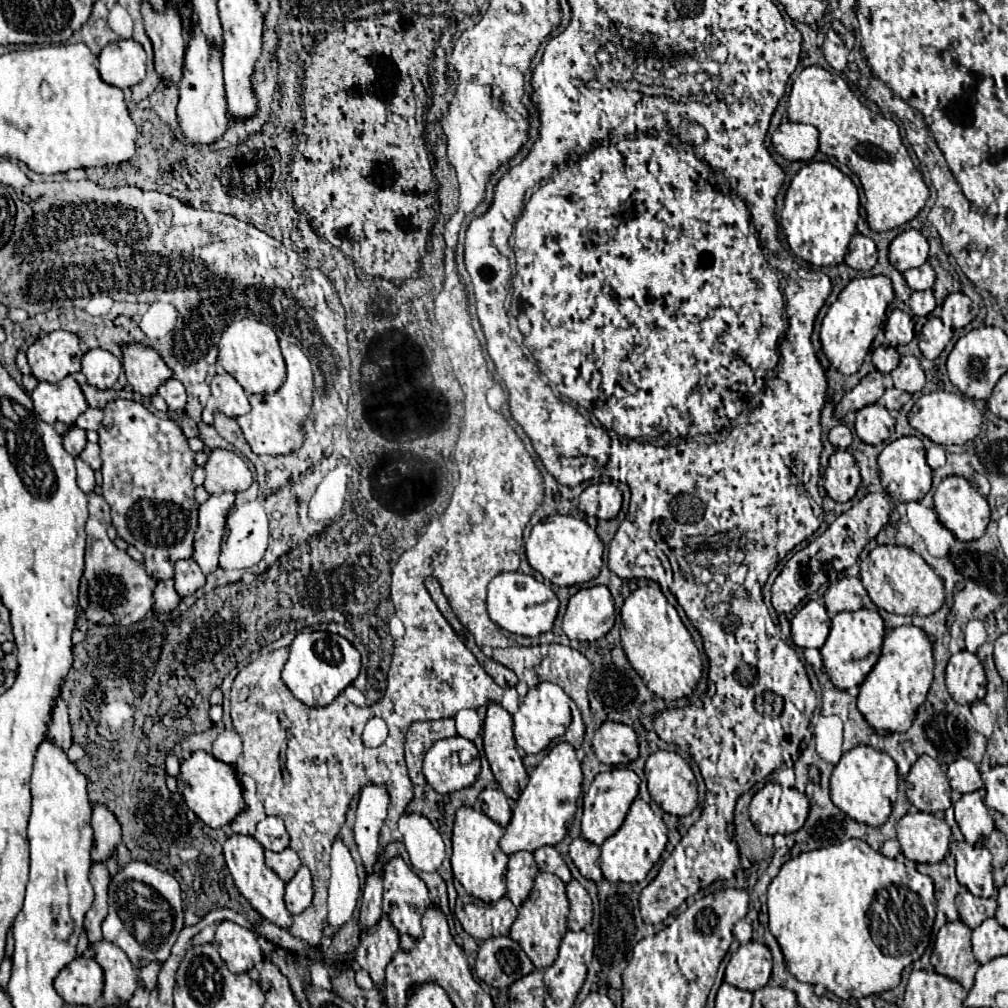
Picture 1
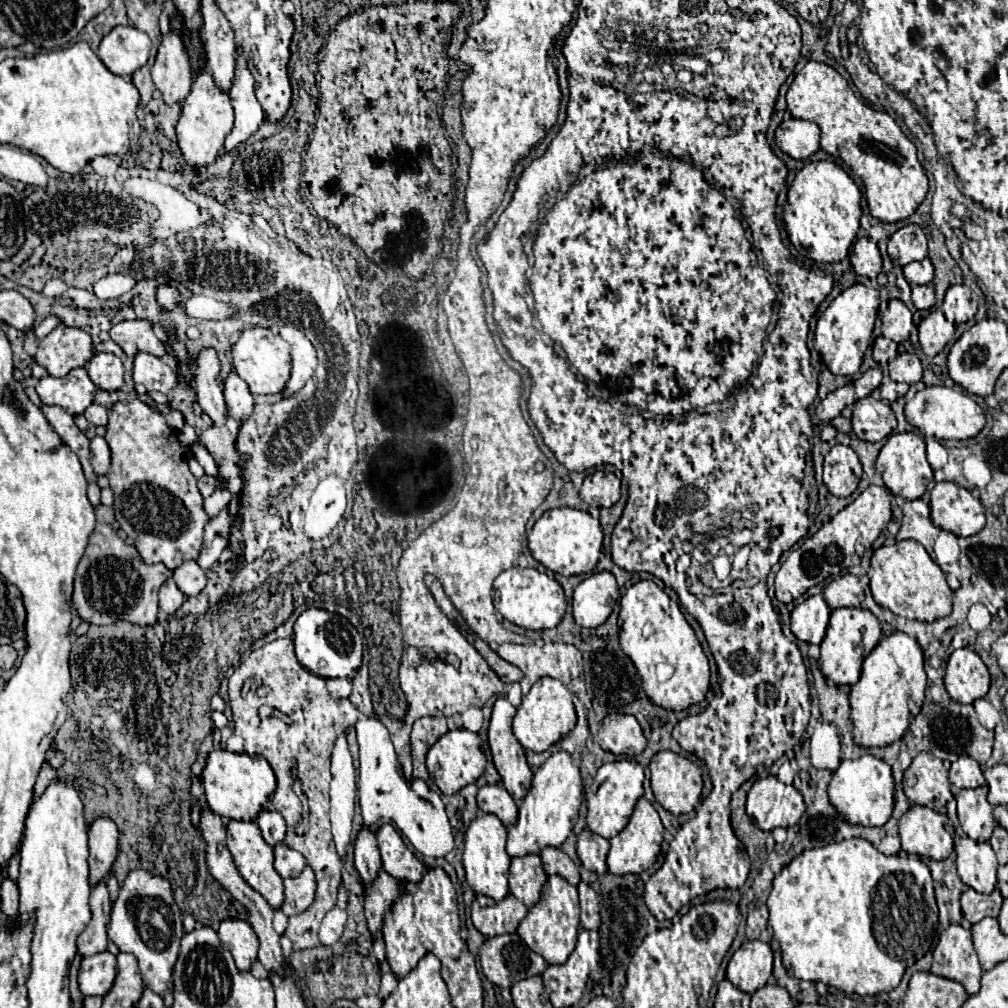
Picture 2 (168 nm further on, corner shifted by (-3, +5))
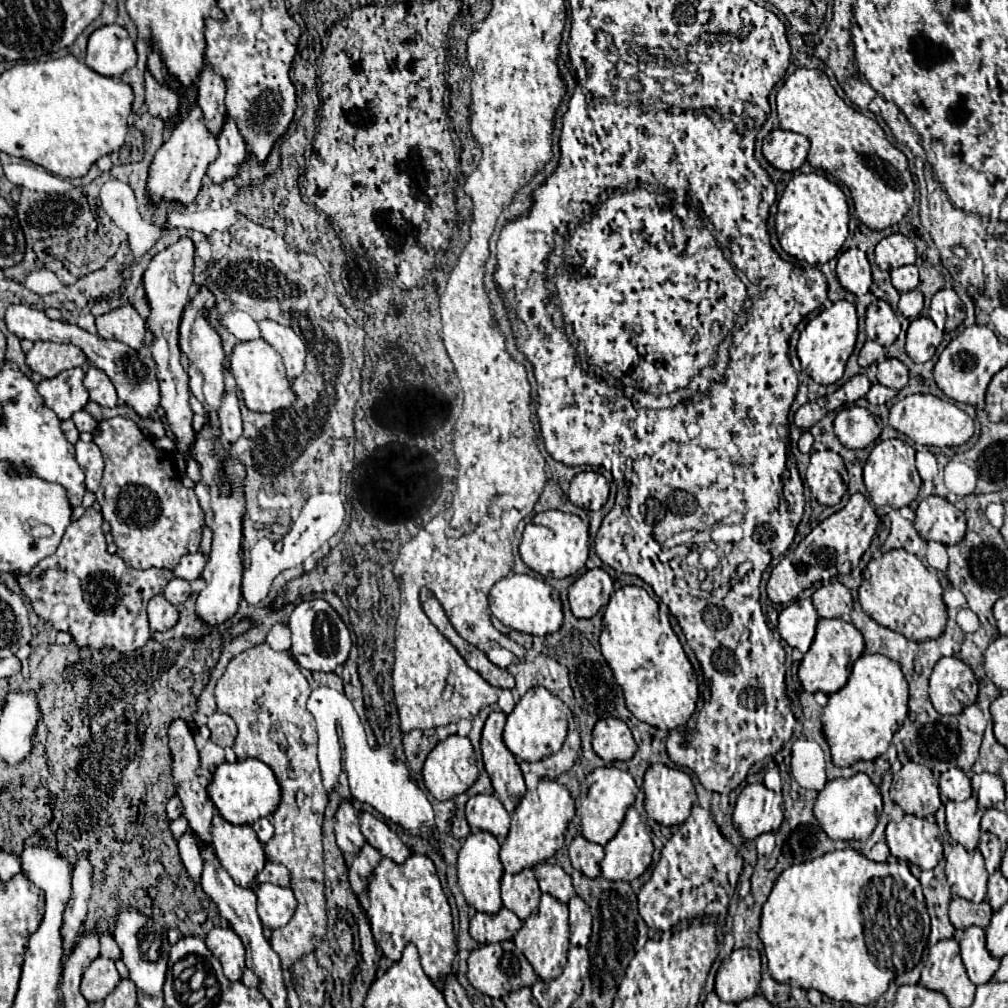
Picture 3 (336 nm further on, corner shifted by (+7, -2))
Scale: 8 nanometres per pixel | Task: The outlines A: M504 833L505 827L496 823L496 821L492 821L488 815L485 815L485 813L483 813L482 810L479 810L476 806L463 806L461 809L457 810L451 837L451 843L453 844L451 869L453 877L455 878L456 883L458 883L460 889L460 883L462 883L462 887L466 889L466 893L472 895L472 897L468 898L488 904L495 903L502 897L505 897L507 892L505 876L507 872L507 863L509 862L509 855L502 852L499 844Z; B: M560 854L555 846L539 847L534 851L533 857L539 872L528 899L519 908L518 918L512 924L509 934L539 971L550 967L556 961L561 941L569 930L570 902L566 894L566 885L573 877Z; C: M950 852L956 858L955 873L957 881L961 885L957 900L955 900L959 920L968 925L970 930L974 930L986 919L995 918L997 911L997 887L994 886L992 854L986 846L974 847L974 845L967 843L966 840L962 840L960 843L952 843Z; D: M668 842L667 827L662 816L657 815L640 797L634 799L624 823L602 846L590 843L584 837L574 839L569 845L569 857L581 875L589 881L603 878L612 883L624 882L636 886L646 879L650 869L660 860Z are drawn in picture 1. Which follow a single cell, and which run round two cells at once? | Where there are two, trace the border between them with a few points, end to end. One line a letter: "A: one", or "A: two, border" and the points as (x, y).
A: one
B: two, border (539, 872), (549, 871), (556, 874), (566, 884)
C: two, border (961, 886), (963, 885), (976, 896), (995, 896)
D: two, border (601, 846), (598, 863), (603, 877)

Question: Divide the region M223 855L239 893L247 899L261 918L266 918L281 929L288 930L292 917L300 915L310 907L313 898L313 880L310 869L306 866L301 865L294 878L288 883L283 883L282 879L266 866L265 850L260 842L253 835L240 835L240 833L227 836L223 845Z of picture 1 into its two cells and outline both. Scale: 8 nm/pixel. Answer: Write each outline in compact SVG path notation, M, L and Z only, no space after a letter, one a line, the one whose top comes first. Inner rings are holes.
M232 833L227 836L223 845L223 855L231 877L238 891L247 899L252 909L257 911L261 918L288 930L292 922L292 915L284 903L285 883L265 864L265 850L253 835Z
M301 865L294 878L285 883L284 903L290 915L297 916L310 907L313 898L313 880L310 869Z

